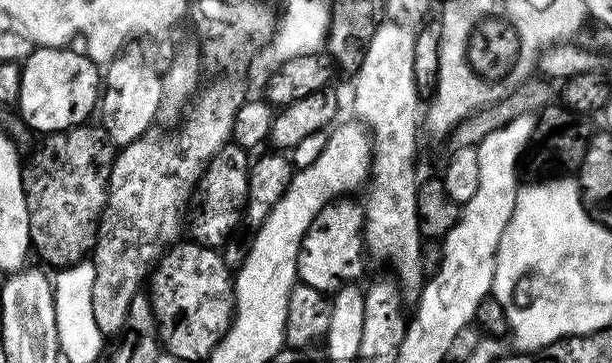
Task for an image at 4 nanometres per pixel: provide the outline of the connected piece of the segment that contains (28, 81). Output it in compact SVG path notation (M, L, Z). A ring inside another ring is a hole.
M38 47L37 49L31 50L30 56L21 64L22 69L22 80L20 81L20 97L18 98L18 106L16 108L17 114L22 114L22 119L31 127L34 131L42 131L41 133L49 133L52 131L66 131L70 127L77 127L79 125L85 124L86 119L90 114L92 116L95 114L96 108L99 106L100 102L100 67L99 64L94 63L88 58L84 53L79 53L78 55L74 49L59 49L57 47Z

